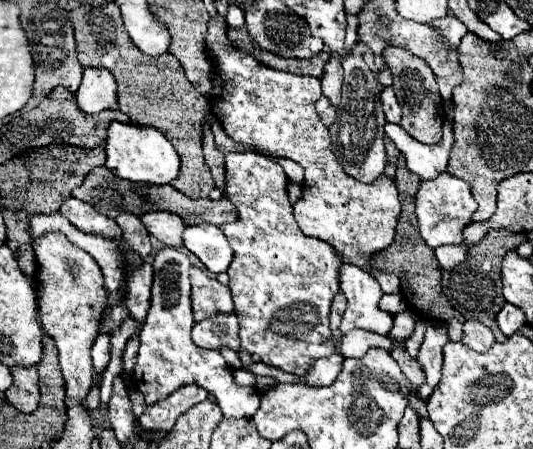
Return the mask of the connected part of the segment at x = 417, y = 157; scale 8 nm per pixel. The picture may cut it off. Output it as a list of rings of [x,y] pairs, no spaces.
[[[450,119],[444,121],[442,139],[440,143],[434,143],[434,145],[424,145],[416,141],[396,123],[386,123],[384,131],[396,143],[400,153],[404,153],[408,169],[416,173],[420,179],[436,179],[440,173],[446,171],[448,157],[454,147],[454,133],[452,133]]]

